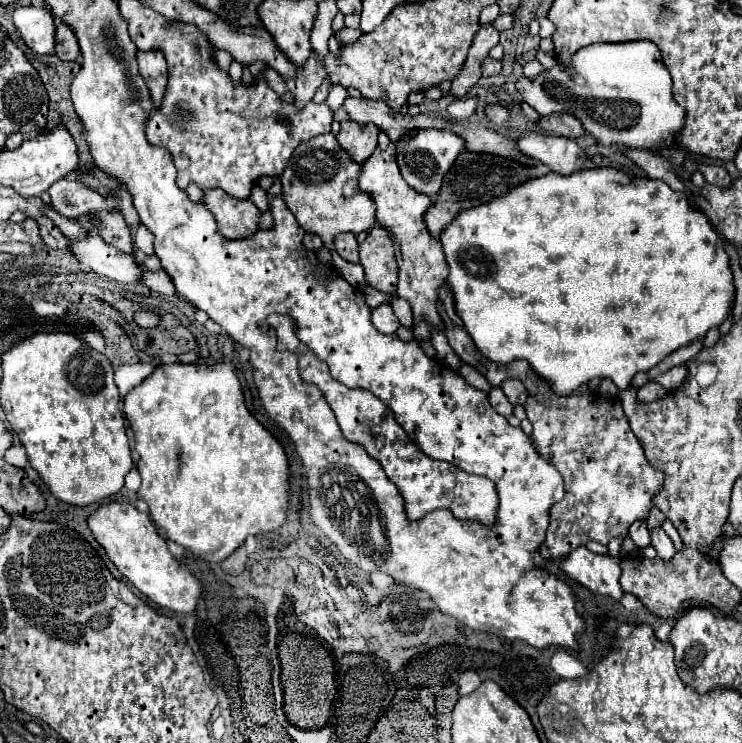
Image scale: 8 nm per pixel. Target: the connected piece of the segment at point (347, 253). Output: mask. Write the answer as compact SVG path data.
M340 233L338 237L334 237L334 249L342 259L352 263L358 261L358 243L354 233Z

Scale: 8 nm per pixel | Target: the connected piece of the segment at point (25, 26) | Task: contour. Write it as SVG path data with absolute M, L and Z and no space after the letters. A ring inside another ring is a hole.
M18 7L14 11L14 25L34 53L54 53L54 21L50 11L38 7Z

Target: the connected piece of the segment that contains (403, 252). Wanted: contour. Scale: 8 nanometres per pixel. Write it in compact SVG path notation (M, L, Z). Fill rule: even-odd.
M390 145L386 151L376 149L372 157L364 161L358 185L374 199L378 223L392 231L392 243L398 261L396 297L406 299L412 307L414 339L428 341L436 329L444 331L444 321L438 315L438 301L440 289L446 287L448 277L448 263L442 253L442 245L428 233L428 227L424 225L424 213L428 211L428 205L432 205L432 199L412 191L412 187L402 179L394 161L394 145Z

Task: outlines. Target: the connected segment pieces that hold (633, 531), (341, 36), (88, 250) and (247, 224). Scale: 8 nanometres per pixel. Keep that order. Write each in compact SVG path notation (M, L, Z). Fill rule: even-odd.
M636 521L630 527L630 539L636 543L636 547L648 547L650 545L650 531L646 527L646 521Z
M343 28L340 32L335 33L334 36L340 45L349 44L356 41L362 32L360 29Z
M96 233L88 235L84 241L70 241L70 245L78 261L98 275L120 283L138 283L144 277L144 271L136 263L134 255L112 249L112 245Z
M208 189L204 203L216 217L220 235L228 239L248 239L260 229L262 211L250 199L240 201L222 189Z

